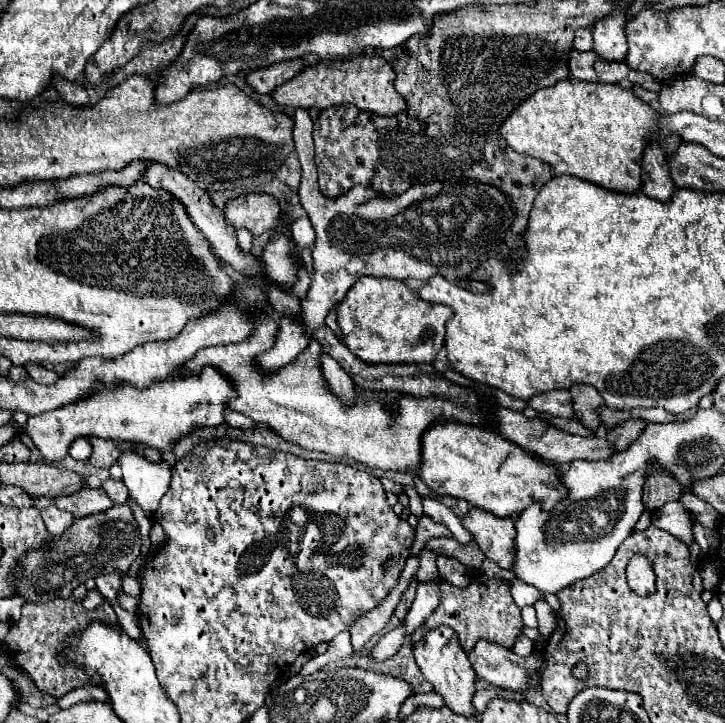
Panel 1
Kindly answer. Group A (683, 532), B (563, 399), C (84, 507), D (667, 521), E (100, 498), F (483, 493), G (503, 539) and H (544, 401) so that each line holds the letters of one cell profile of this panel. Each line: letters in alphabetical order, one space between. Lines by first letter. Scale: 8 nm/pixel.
A D
B H
C E
F
G

